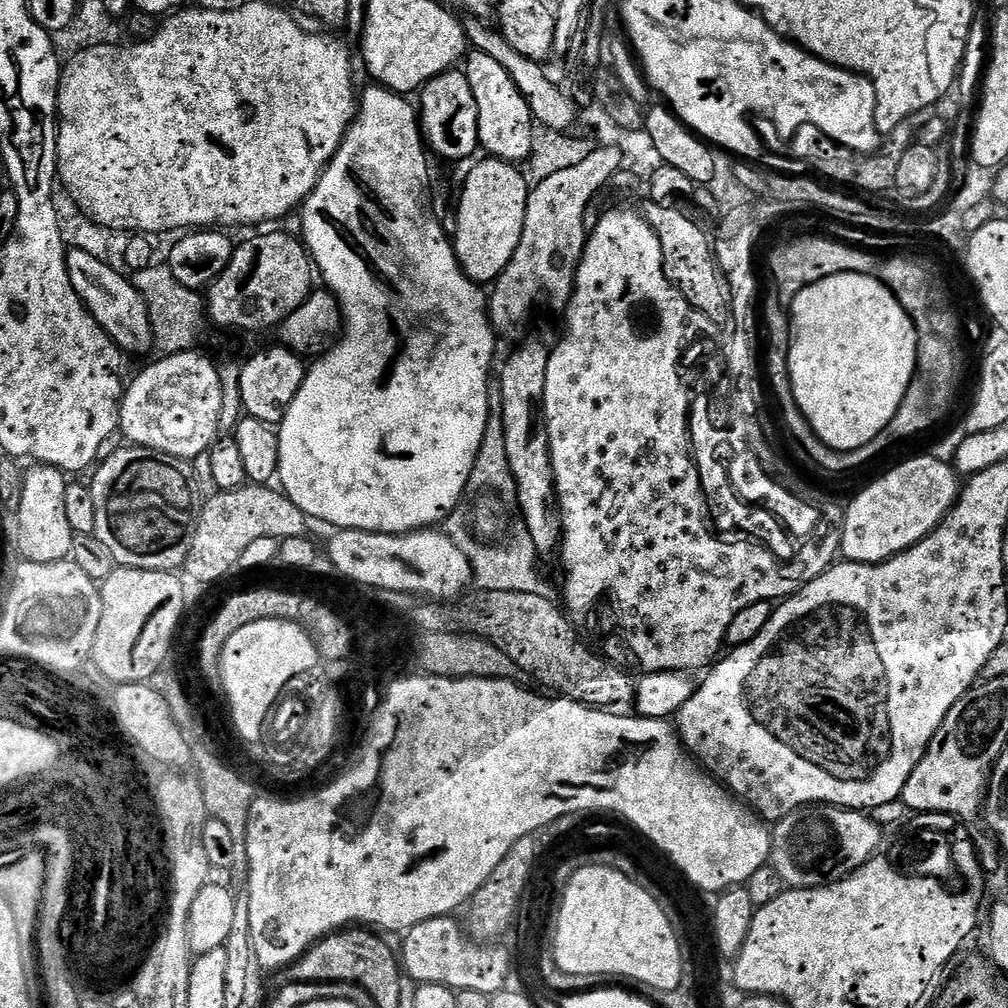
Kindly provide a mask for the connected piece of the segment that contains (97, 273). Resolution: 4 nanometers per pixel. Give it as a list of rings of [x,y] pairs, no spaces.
[[[69,247],[65,260],[70,282],[79,294],[80,301],[88,307],[89,314],[98,322],[98,326],[102,326],[102,330],[106,330],[108,337],[119,346],[121,353],[151,349],[153,340],[150,314],[133,281],[123,271],[120,273],[118,269],[111,268],[107,259],[97,253],[87,252],[85,248]]]

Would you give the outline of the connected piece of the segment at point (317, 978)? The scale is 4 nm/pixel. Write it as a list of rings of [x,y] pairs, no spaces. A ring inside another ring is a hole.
[[[349,926],[343,931],[346,934],[346,942],[338,942],[332,935],[325,936],[317,944],[313,944],[304,955],[299,956],[294,963],[289,964],[286,968],[273,971],[271,987],[277,989],[282,986],[290,986],[290,982],[326,983],[326,978],[329,978],[328,974],[334,974],[335,981],[336,972],[340,972],[344,974],[344,982],[357,984],[366,990],[366,984],[372,982],[372,978],[388,978],[390,964],[392,968],[402,966],[394,948],[391,948],[380,937],[383,935],[372,930],[365,930],[360,926]]]

